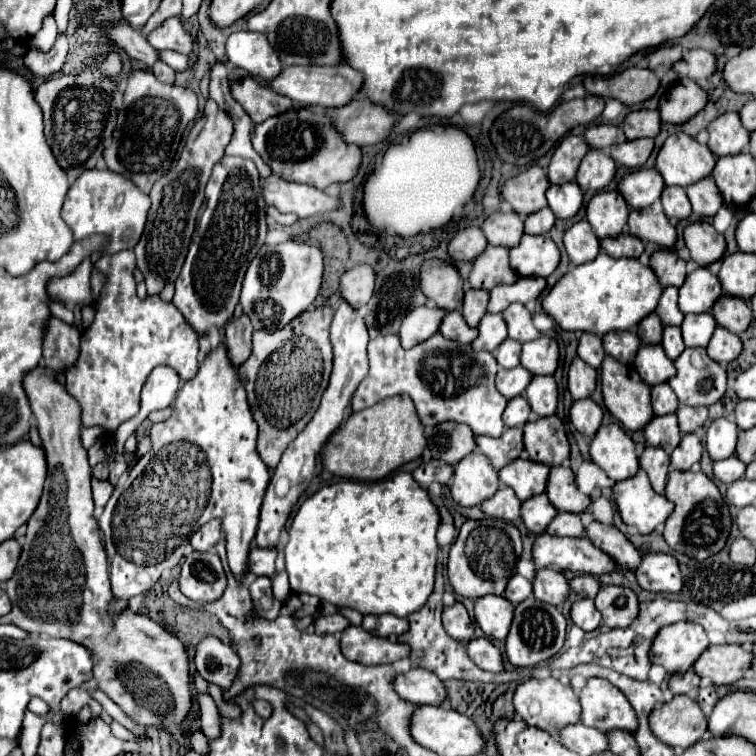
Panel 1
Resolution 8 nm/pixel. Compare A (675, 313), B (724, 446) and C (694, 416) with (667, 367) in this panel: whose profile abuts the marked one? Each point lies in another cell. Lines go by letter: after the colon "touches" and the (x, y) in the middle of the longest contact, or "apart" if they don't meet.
A: apart
B: apart
C: apart

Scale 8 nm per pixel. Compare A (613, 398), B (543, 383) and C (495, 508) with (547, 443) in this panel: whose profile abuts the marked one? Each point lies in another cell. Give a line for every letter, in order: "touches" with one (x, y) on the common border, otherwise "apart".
A: apart
B: touches (545, 416)
C: apart

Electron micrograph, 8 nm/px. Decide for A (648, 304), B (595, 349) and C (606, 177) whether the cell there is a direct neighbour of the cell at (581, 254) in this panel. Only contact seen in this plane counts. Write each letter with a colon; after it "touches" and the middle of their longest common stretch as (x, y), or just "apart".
A: touches (587, 262)
B: apart
C: apart

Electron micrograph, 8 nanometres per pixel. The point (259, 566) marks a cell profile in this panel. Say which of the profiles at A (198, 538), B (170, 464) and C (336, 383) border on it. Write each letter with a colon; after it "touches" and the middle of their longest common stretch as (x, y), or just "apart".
A: apart
B: touches (248, 557)
C: touches (264, 546)

